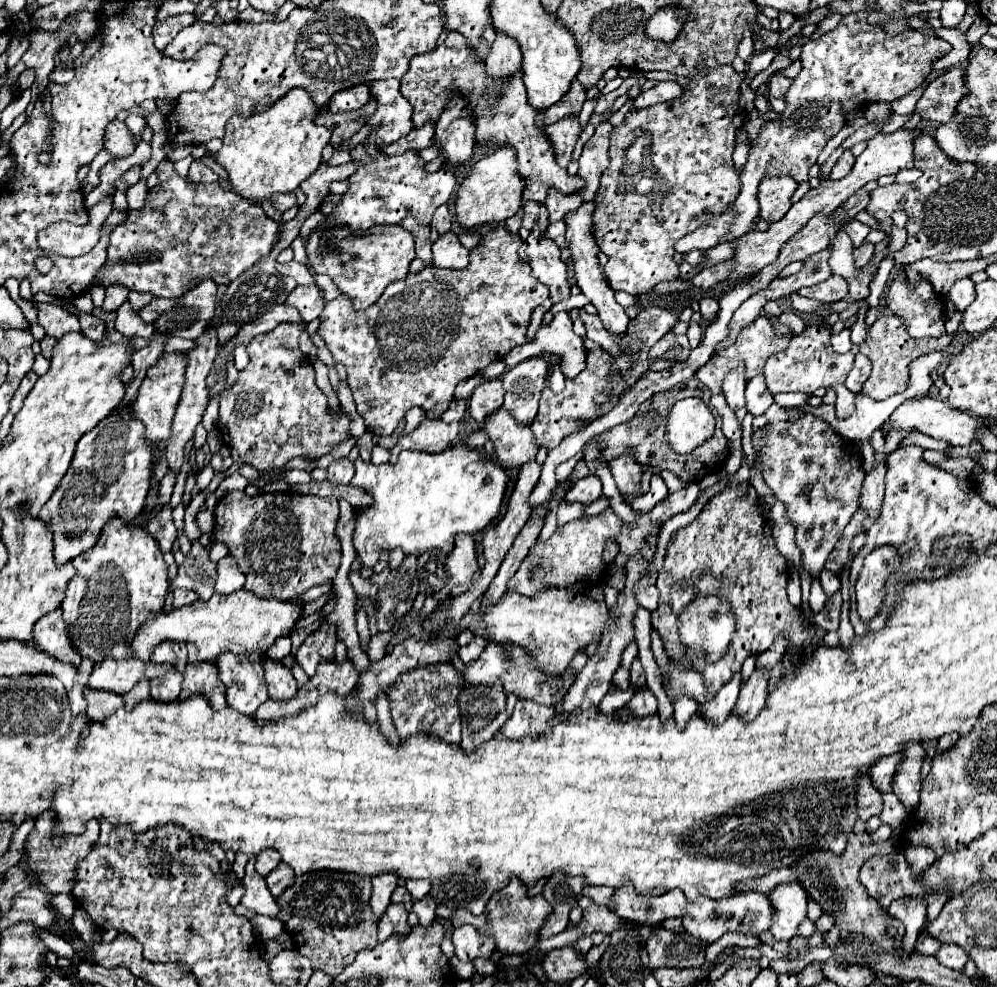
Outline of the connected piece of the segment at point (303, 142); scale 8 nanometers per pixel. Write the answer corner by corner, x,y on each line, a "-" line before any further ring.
291,89
289,95
263,113
247,119
229,119
223,147
215,155
215,161
227,171
233,191
243,199
261,205
263,199
271,199
275,193
295,191
313,175
321,165
321,151
331,137
327,127
313,123
315,115
317,107
311,97
301,89

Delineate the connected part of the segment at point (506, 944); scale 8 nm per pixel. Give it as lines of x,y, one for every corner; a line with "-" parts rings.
511,879
507,887
495,891
495,895
491,895
491,899
487,903
487,911
489,913
487,913
485,933
495,937
497,949
505,955
511,955
511,953
523,955
523,953
531,951
533,945
537,943
537,933
543,927
545,919
549,917
551,905
545,901
543,895
527,897
523,883
519,883
519,879

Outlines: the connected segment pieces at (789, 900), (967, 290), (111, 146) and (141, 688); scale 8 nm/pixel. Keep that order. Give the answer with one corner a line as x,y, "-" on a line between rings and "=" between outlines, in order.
787,881
787,883
779,883
771,895
771,907
775,909
773,913
773,923
771,923
771,935
775,937
775,941
791,941
797,935
797,927
799,923
807,917
807,893
801,887
799,881
=
969,277
957,279
949,289
947,297
955,303
959,311
965,311
965,307
969,307
969,303
975,299
975,283
=
111,121
105,131
105,149
115,159
125,159
127,155
133,155
137,143
133,135
129,133
127,125
123,121
=
149,679
139,681
131,693
127,693
127,701
131,701
131,705
135,705
141,699
149,699

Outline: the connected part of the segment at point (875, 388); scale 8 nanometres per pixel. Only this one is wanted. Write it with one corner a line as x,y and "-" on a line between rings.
885,315
885,317
879,317
871,329
869,329
869,337
867,341
863,341
859,345
861,353
867,355
873,363
873,371
869,375
869,379
865,381
863,385
863,393
869,395
869,397
891,397
895,393
901,393
905,391
907,383
909,383
909,375
907,375
907,367
913,359
921,357
921,355
927,355
931,351
937,351
937,349
945,349
949,347
949,343
953,341
953,335
943,335
943,337
937,337
937,339
931,339
931,337
925,337
925,339
911,339
901,323
901,319
895,319
895,315

